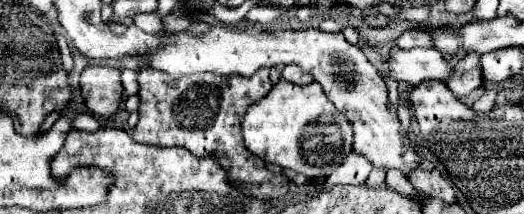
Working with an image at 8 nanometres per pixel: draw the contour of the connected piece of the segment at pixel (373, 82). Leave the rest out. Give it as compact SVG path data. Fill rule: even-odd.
M243 25L243 27L213 27L201 37L195 37L191 33L179 31L179 33L169 33L163 31L163 47L151 55L145 55L149 59L149 67L161 69L169 73L171 77L179 79L183 75L195 75L195 73L215 73L215 75L247 75L255 73L261 67L275 67L275 65L299 65L303 71L311 73L317 83L325 89L325 95L333 101L333 105L347 115L347 119L353 123L353 135L355 135L355 151L363 153L375 167L397 167L403 173L409 173L411 169L417 167L419 157L411 149L409 141L401 137L399 133L399 119L395 113L387 109L387 85L379 77L377 69L367 61L367 57L361 53L359 47L349 45L343 37L343 33L325 33L321 29L301 29L301 31L273 31L273 29L261 29L259 25Z

